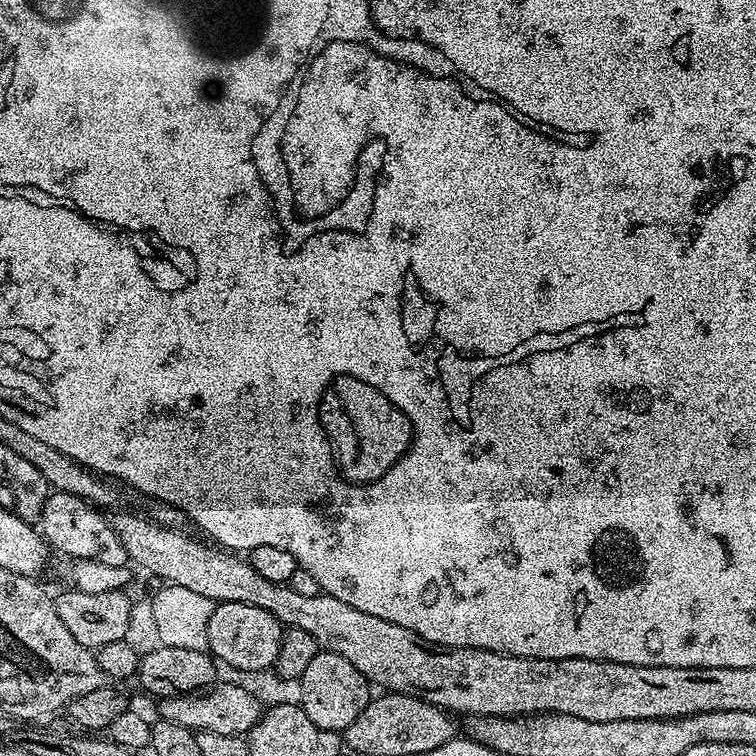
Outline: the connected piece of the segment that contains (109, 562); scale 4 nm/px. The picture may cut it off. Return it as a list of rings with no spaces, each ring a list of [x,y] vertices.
[[[53,491],[49,495],[38,521],[38,531],[53,553],[61,552],[72,560],[93,560],[102,562],[102,566],[125,566],[129,563],[126,546],[122,546],[118,534],[114,534],[109,517],[74,494]]]

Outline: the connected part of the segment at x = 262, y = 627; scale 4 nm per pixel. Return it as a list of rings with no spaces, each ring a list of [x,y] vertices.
[[[246,602],[216,604],[206,626],[207,651],[221,665],[229,664],[240,672],[260,672],[263,668],[271,669],[275,665],[281,635],[282,626],[274,614],[258,610],[258,606],[246,606]]]

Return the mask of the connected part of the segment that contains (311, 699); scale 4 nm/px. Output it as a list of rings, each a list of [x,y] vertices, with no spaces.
[[[323,650],[317,651],[310,666],[306,666],[298,681],[298,687],[300,687],[298,703],[306,718],[310,718],[314,726],[322,726],[322,730],[341,734],[348,729],[350,722],[354,722],[354,718],[358,718],[358,714],[362,714],[370,699],[368,693],[370,685],[364,679],[364,675],[354,670],[354,666],[346,662],[346,658]]]

